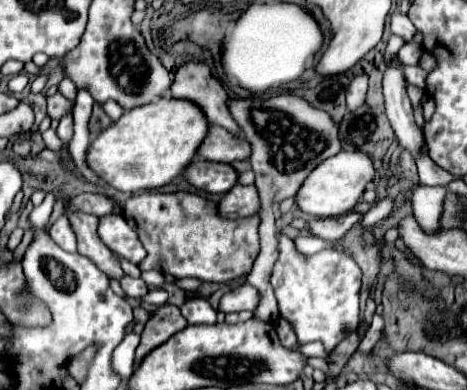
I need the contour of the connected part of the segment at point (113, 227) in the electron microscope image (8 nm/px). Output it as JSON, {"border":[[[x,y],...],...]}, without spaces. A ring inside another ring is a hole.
{"border":[[[104,215],[100,219],[98,233],[102,241],[120,257],[128,259],[130,263],[140,263],[146,257],[146,249],[142,247],[138,235],[130,225],[126,223],[124,217],[120,215]]]}

